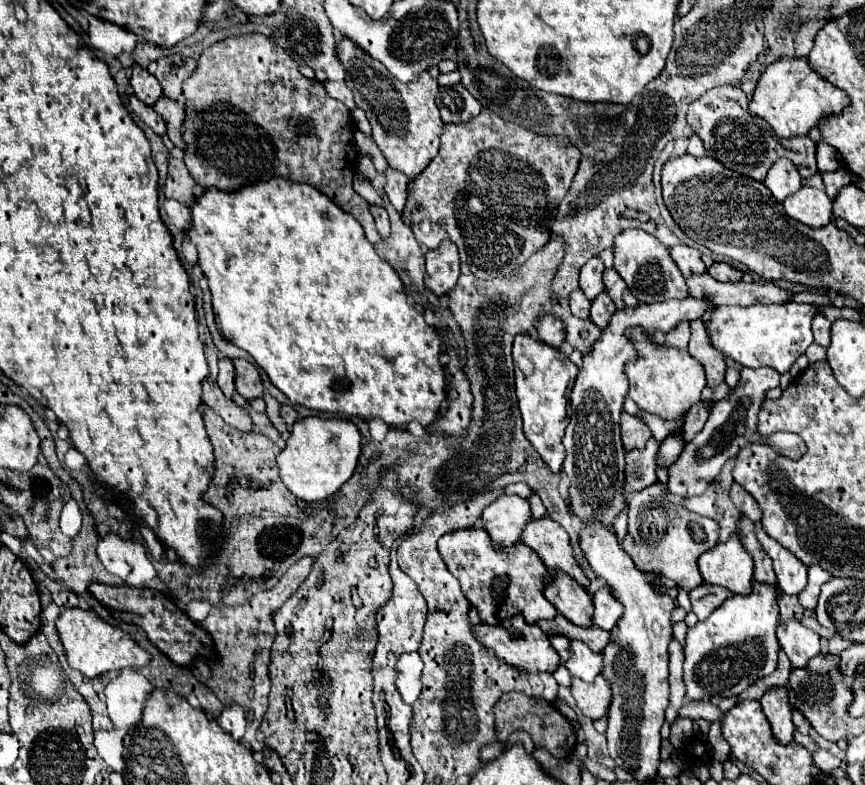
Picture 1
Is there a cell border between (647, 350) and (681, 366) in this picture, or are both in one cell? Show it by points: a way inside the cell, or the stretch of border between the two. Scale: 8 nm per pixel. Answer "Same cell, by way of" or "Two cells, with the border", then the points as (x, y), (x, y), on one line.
Same cell, by way of (665, 354)

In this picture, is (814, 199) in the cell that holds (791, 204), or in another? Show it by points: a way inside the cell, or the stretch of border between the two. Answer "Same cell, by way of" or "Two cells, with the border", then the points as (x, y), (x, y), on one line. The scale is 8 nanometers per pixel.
Same cell, by way of (803, 204)

